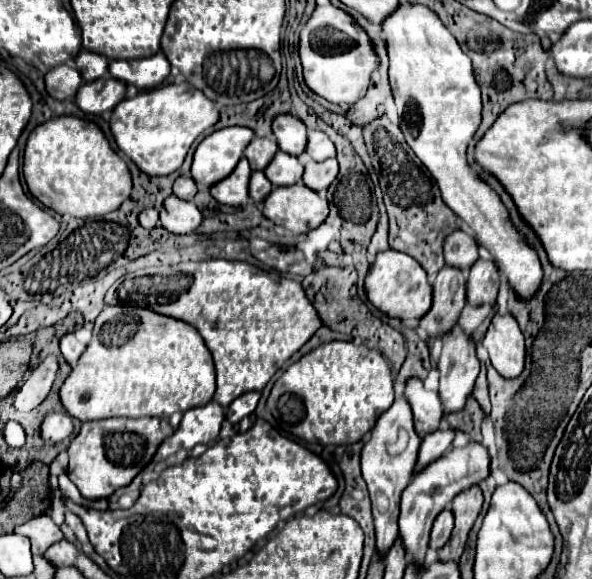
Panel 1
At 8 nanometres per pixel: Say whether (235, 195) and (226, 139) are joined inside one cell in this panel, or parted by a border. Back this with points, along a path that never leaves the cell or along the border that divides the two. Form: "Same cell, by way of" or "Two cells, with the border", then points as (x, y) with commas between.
Two cells, with the border (208, 188), (217, 181), (220, 181), (220, 178), (227, 177), (239, 164), (242, 156), (244, 156)

